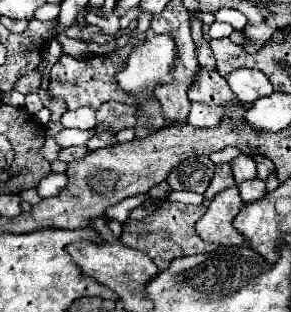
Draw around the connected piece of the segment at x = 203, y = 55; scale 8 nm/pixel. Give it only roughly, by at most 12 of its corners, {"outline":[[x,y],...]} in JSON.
{"outline":[[201,20],[191,24],[197,60],[203,68],[217,70],[209,42],[203,38]]}

